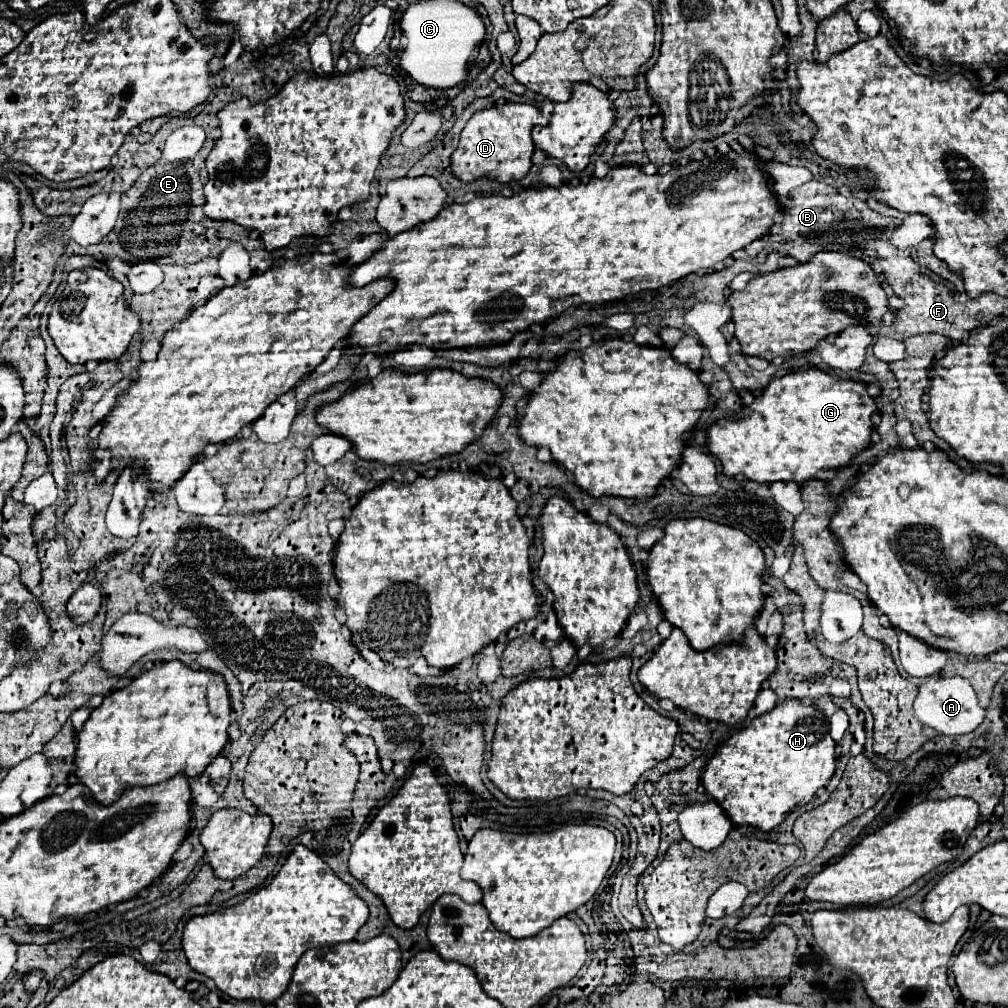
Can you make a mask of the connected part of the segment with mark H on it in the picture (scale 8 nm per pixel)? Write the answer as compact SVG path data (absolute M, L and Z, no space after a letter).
M785 700L733 734L709 760L701 782L735 826L753 826L769 832L793 808L811 802L815 792L831 780L835 774L835 746L829 736L827 716L815 706Z

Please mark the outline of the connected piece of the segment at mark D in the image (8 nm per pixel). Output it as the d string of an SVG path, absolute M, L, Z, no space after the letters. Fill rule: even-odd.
M507 102L501 106L491 106L487 110L475 112L467 122L467 126L463 128L459 146L451 156L453 176L457 176L461 182L491 178L501 184L525 178L531 168L531 156L535 152L531 130L533 126L547 126L547 124L549 118L545 118L541 110L531 104Z

